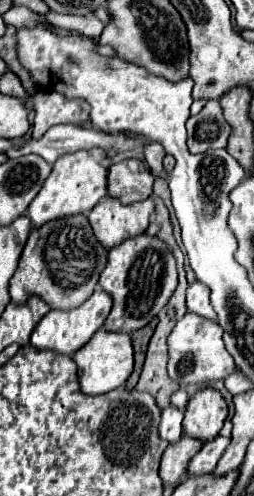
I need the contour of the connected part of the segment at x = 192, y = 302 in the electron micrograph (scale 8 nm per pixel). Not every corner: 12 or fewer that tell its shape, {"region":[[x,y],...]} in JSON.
{"region":[[202,282],[188,286],[188,312],[216,318],[210,290]]}

